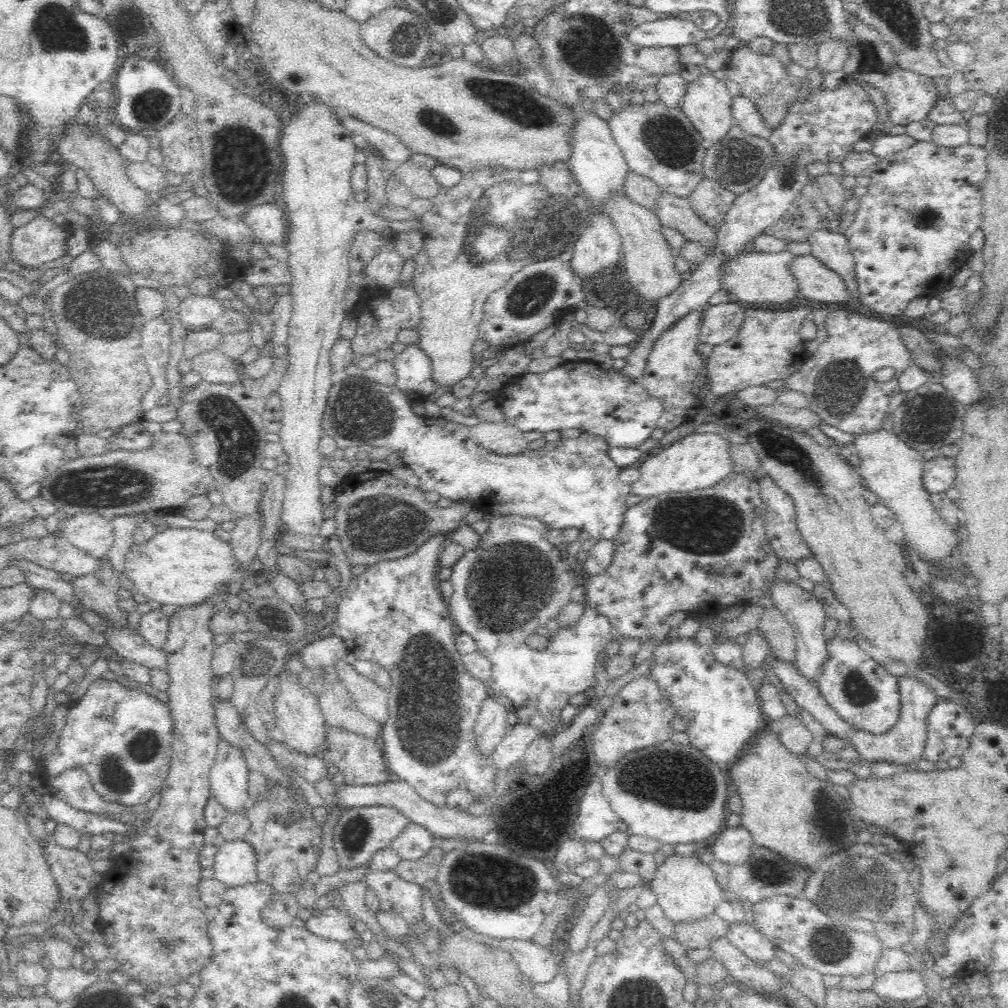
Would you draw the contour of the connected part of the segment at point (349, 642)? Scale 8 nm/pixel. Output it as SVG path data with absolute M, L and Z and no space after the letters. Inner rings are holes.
M437 533L436 536L432 536L430 540L426 540L422 546L418 547L416 552L412 552L409 556L404 556L403 558L396 560L382 560L376 565L370 566L363 575L354 576L350 581L348 588L342 589L344 591L344 597L339 600L340 604L337 608L335 621L332 622L327 629L330 634L342 638L346 647L348 647L349 652L357 659L374 661L389 672L389 677L391 678L391 683L388 687L388 690L390 691L388 706L389 716L386 722L382 725L382 730L380 732L380 742L384 749L383 752L385 753L387 768L393 779L406 782L421 798L424 798L424 800L427 800L427 802L430 802L435 806L446 806L446 798L452 790L466 789L472 796L478 799L486 796L486 794L492 794L492 790L494 790L493 759L484 761L484 759L478 755L478 751L476 751L475 734L475 724L477 722L478 713L481 711L481 706L484 700L489 697L487 693L488 685L472 677L464 668L462 654L460 654L460 651L458 651L456 643L454 642L456 636L455 624L452 623L446 600L442 598L442 594L439 590L439 557L447 541L448 539L446 539L444 533Z

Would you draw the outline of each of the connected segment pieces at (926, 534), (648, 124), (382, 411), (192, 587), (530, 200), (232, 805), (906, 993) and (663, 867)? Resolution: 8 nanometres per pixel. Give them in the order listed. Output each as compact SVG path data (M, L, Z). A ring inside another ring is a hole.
M885 429L874 434L854 438L854 453L860 457L858 473L867 489L878 497L878 502L892 509L895 520L901 524L904 538L902 542L910 560L942 560L952 554L951 550L958 539L965 538L963 527L956 532L942 520L930 502L930 494L922 486L921 476L924 460L922 453L904 444L893 433Z
M660 100L643 103L622 101L620 110L613 112L607 123L627 167L651 178L661 191L688 197L694 187L706 178L703 160L711 144L702 138L680 106L668 108Z
M361 373L331 384L321 426L324 437L331 436L340 450L356 446L359 449L362 446L390 448L418 476L425 493L436 492L454 503L468 501L475 510L486 510L488 518L522 516L540 520L547 530L573 528L598 540L611 540L621 526L622 515L628 510L626 498L630 496L631 488L619 479L620 468L607 455L607 444L589 432L582 433L579 438L548 444L540 452L530 452L528 448L528 452L500 456L478 446L469 436L469 426L443 418L434 422L426 416L418 416L409 398L395 384L376 383Z
M168 526L164 532L157 532L152 540L146 540L142 544L132 543L122 564L122 574L126 575L128 582L136 588L138 594L145 596L154 606L170 605L189 607L200 604L206 599L212 599L215 592L236 576L236 563L229 543L222 541L213 532L200 531L197 529L176 528Z
M569 161L546 163L523 171L494 167L486 168L486 170L468 172L468 174L463 174L461 176L461 179L454 188L439 188L438 194L436 194L434 198L431 198L430 201L430 209L419 214L423 223L423 246L421 252L418 253L414 259L414 277L411 286L412 289L414 289L414 293L418 294L418 299L420 299L422 318L420 318L420 324L416 328L419 344L424 352L430 356L430 359L432 359L434 379L436 379L436 382L440 383L440 386L444 387L446 385L456 384L458 381L462 380L462 378L466 378L470 374L470 370L472 370L472 365L476 359L472 353L472 347L479 338L479 327L482 323L485 305L488 303L490 296L500 291L502 288L505 288L507 282L512 279L514 274L521 272L524 268L533 264L533 262L536 263L557 257L559 258L563 252L568 251L568 246L572 249L580 236L582 228L584 228L590 218L592 218L594 208L573 177Z
M220 740L209 782L213 797L227 812L238 812L249 805L249 772L243 753Z
M920 971L879 974L874 992L885 999L909 1003L925 995L925 982Z
M667 854L665 860L656 868L655 877L652 879L649 890L656 895L657 906L662 908L668 919L673 923L685 923L686 920L701 919L716 912L716 908L719 908L722 903L722 896L724 898L727 896L727 894L722 894L723 889L718 884L711 865L701 861L698 855Z

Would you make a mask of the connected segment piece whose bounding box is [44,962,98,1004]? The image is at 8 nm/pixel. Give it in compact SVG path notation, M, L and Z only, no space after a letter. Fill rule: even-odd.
M49 962L44 967L48 971L45 982L46 995L58 1004L82 994L91 984L98 980L96 972L84 973L81 968L74 969L70 966L59 969Z

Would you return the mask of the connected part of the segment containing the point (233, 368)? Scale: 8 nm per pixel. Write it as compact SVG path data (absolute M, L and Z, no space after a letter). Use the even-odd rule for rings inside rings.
M220 350L194 356L189 359L191 370L207 383L235 383L242 378L241 363L226 357Z

